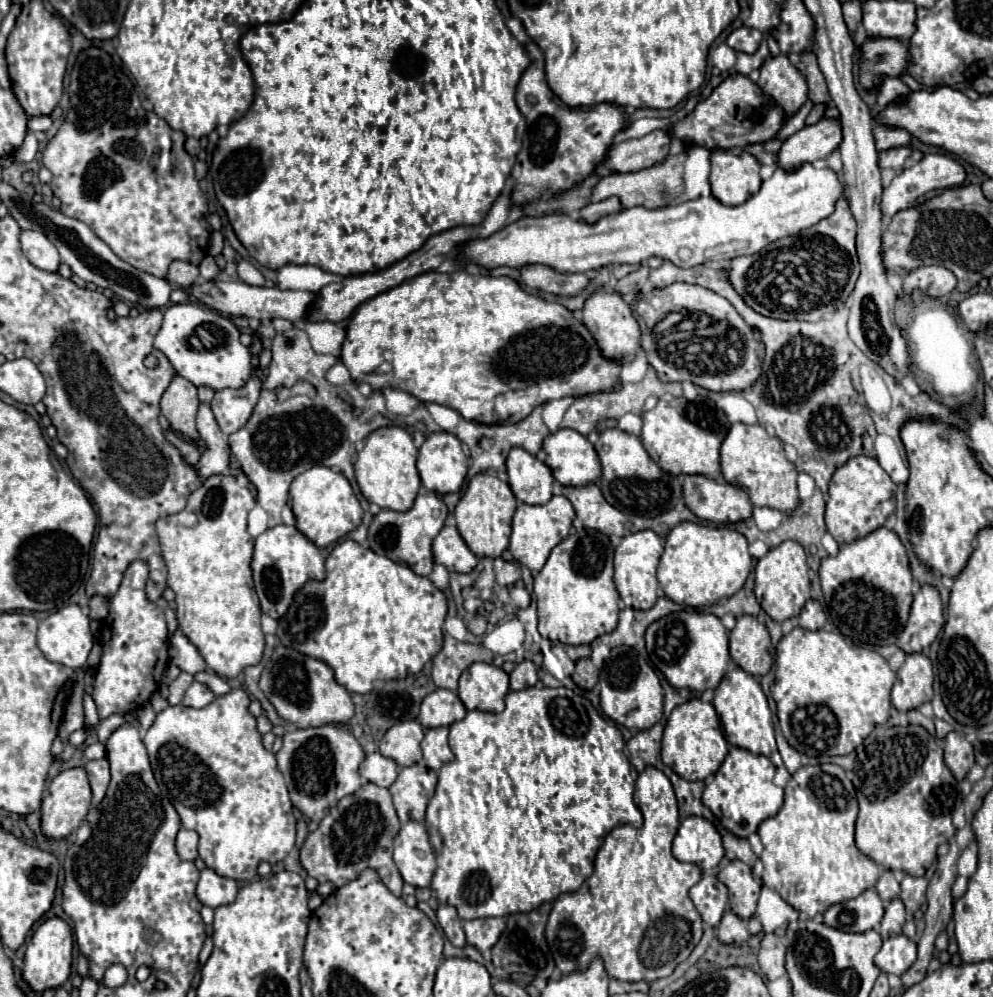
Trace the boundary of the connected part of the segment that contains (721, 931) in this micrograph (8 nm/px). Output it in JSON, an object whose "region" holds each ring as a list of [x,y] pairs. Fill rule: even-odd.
{"region":[[[727,911],[725,917],[721,919],[721,925],[717,927],[717,939],[721,943],[729,943],[729,945],[739,945],[745,943],[749,939],[749,929],[747,929],[747,921],[741,919],[739,915],[735,915],[733,911]]]}

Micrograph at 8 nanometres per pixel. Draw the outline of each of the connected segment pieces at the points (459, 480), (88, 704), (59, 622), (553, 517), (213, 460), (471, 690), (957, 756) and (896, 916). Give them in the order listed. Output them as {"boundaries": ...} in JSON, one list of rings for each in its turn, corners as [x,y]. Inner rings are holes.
{"boundaries":[[[[447,431],[427,435],[419,447],[417,469],[425,489],[437,495],[459,491],[467,475],[467,455],[461,441]]],[[[85,695],[83,699],[83,707],[85,707],[85,723],[91,725],[91,729],[95,729],[99,723],[99,717],[97,717],[97,707],[89,695]]],[[[69,605],[69,607],[59,609],[57,613],[49,615],[47,619],[43,619],[39,623],[37,645],[43,651],[43,655],[53,663],[61,663],[61,665],[71,667],[71,669],[77,669],[77,667],[85,665],[87,657],[91,653],[91,647],[93,647],[93,635],[91,635],[91,629],[89,629],[89,617],[83,615],[79,605]]],[[[555,495],[545,505],[521,503],[517,507],[515,515],[513,515],[513,533],[511,533],[511,539],[509,539],[509,553],[513,555],[513,559],[517,563],[527,565],[531,571],[539,571],[545,565],[551,549],[555,545],[559,545],[569,535],[573,517],[575,517],[573,505],[563,495]]],[[[207,403],[199,405],[199,413],[197,413],[197,431],[201,435],[201,439],[205,441],[205,451],[199,459],[199,463],[195,465],[201,477],[211,477],[217,473],[229,473],[229,465],[231,465],[231,453],[229,453],[229,445],[227,445],[227,437],[221,433],[211,407]]],[[[473,663],[471,667],[467,667],[459,679],[459,689],[457,689],[457,695],[461,697],[467,709],[481,709],[491,713],[501,713],[501,709],[505,709],[507,693],[509,693],[509,675],[501,667],[489,663]]],[[[947,733],[945,737],[945,763],[951,769],[951,773],[961,781],[967,771],[973,767],[975,757],[973,757],[973,745],[961,735],[961,733]]],[[[901,899],[889,901],[887,907],[885,907],[883,921],[881,921],[881,925],[879,925],[881,937],[887,939],[887,937],[899,935],[903,923],[905,923],[905,907],[903,907],[903,901],[901,901]]]]}

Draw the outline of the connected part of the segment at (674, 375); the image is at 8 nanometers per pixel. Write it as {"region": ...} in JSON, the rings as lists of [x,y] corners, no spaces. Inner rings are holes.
{"region":[[[673,283],[643,295],[633,303],[633,313],[641,325],[645,355],[661,381],[691,381],[709,391],[745,391],[759,379],[765,345],[725,297],[699,285]],[[669,315],[677,315],[675,323],[663,325]]]}

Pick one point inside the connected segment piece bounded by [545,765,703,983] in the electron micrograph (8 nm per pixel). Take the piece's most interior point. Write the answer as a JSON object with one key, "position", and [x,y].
{"position":[634,912]}

